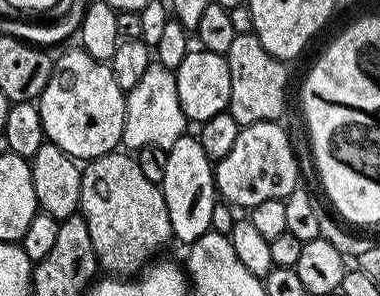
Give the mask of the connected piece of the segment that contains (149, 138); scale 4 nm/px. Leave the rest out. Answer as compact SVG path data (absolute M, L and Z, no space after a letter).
M152 62L141 80L126 94L122 144L131 151L138 151L145 146L169 150L186 131L187 120L179 105L176 72L168 70L161 63Z

